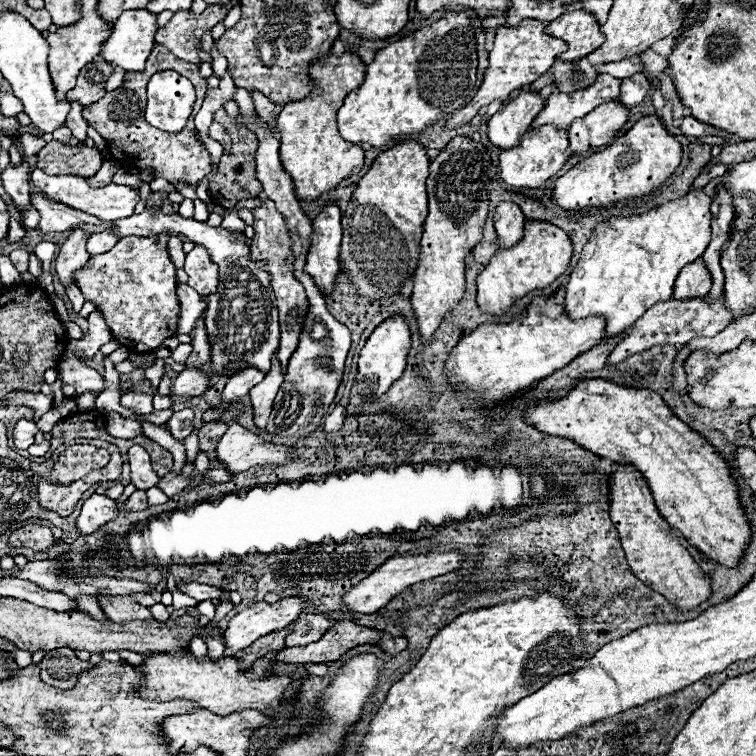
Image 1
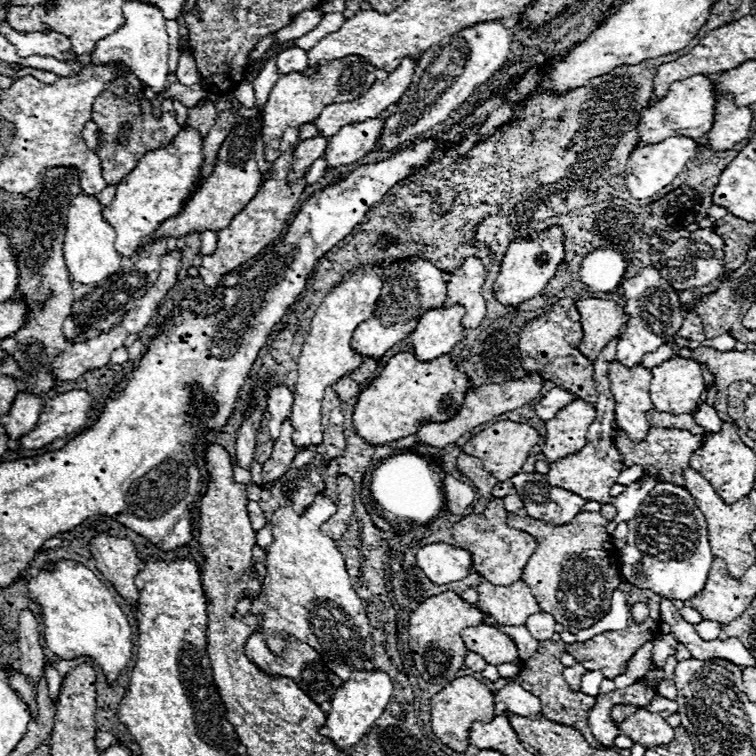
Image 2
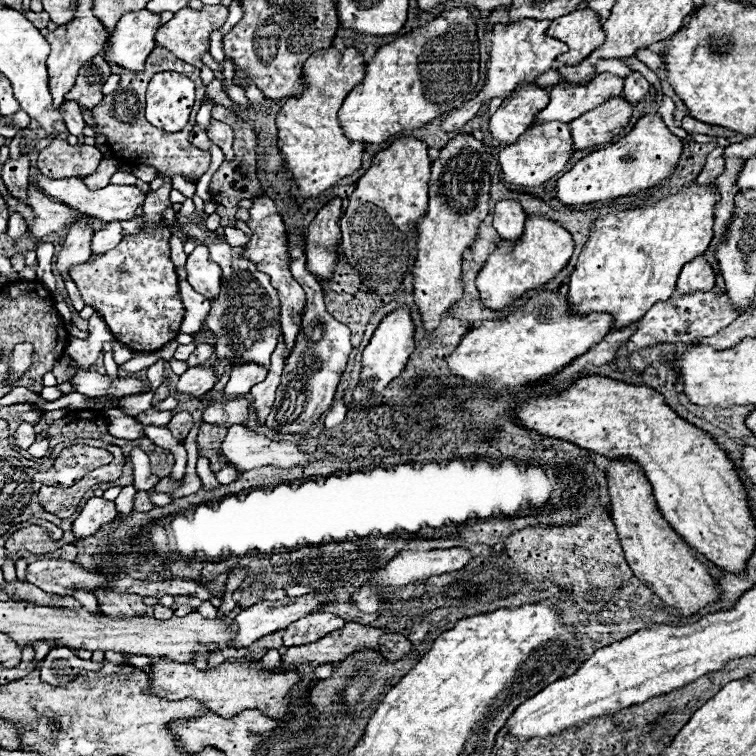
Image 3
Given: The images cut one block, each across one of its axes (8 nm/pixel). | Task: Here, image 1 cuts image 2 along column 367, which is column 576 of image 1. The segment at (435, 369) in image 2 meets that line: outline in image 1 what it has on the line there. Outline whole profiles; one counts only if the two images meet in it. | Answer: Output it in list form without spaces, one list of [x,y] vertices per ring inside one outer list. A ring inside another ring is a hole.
[[[598,378],[582,380],[576,390],[568,392],[568,396],[554,402],[542,400],[536,406],[530,406],[524,412],[524,420],[550,436],[570,438],[600,458],[608,458],[616,464],[634,466],[638,472],[642,472],[652,490],[656,508],[670,526],[678,528],[692,546],[696,546],[700,552],[706,552],[716,562],[730,568],[738,564],[742,552],[750,542],[750,526],[746,522],[744,508],[738,502],[738,488],[730,476],[730,468],[726,460],[698,432],[692,432],[670,412],[662,396],[644,388],[622,388]]]

